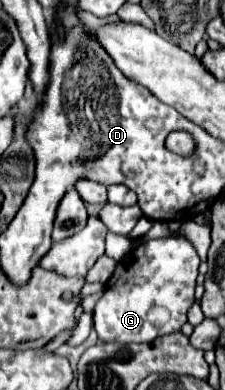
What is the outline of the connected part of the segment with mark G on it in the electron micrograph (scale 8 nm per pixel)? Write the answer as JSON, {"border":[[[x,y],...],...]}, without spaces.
{"border":[[[185,236],[139,242],[121,262],[117,262],[113,276],[105,284],[105,294],[95,306],[93,322],[99,334],[99,340],[119,342],[119,344],[153,342],[157,336],[181,330],[181,326],[187,322],[187,310],[195,302],[195,282],[199,274],[199,264],[201,264],[201,258]]]}

